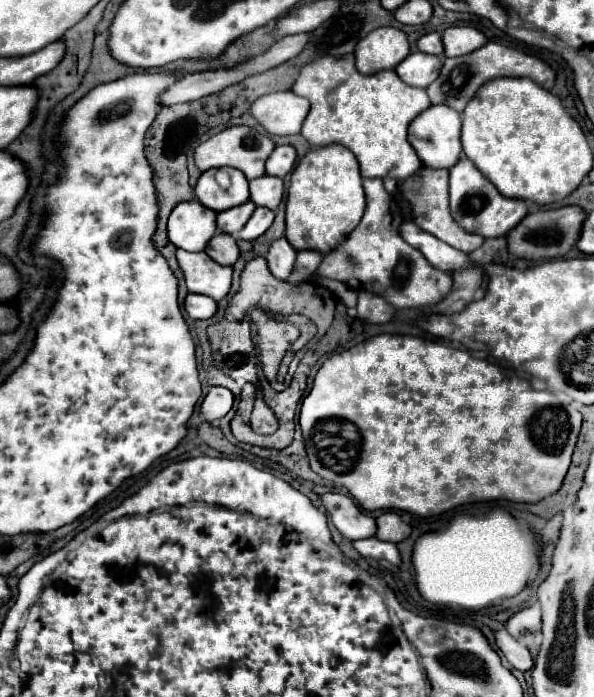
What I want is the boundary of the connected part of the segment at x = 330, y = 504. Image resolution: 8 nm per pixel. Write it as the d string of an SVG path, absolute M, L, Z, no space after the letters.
M325 493L321 495L321 503L325 511L333 517L333 525L345 539L355 541L355 539L367 539L375 535L377 531L375 519L365 515L361 509L357 509L351 497L343 493Z

